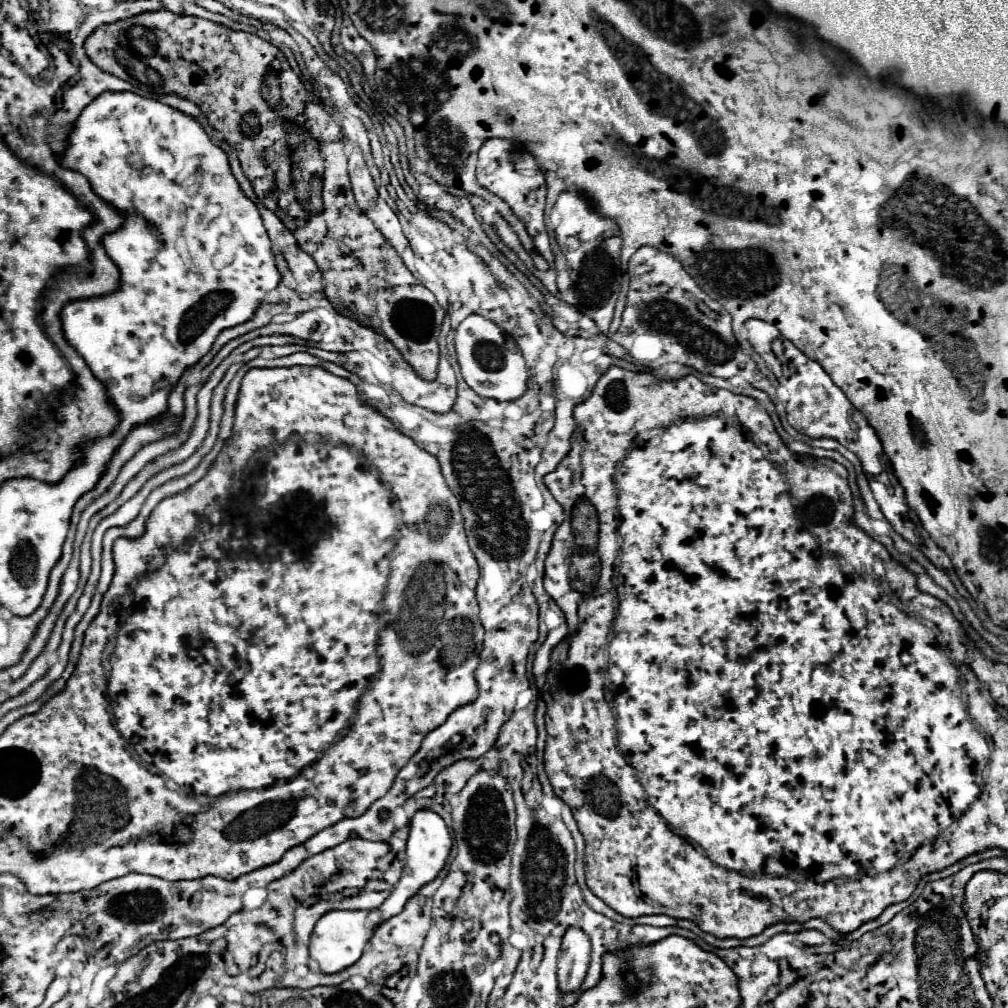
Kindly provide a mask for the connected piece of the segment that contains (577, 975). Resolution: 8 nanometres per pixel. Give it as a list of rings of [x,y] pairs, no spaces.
[[[578,926],[568,928],[558,952],[558,982],[562,992],[580,988],[590,962],[590,938]]]

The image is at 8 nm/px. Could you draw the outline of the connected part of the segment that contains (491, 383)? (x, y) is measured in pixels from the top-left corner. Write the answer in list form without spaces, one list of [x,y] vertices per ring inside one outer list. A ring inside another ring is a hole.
[[[470,314],[456,328],[456,356],[466,384],[476,394],[494,400],[516,400],[526,392],[528,370],[518,344],[492,320],[480,314]]]

